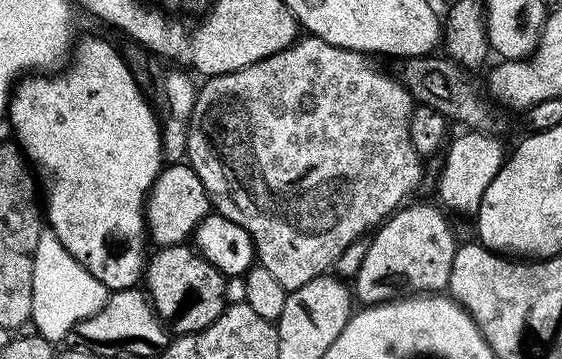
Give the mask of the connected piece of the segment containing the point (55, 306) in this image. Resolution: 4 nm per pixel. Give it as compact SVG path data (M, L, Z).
M41 231L34 254L34 298L32 299L31 327L50 341L60 339L71 333L72 327L94 314L108 299L108 289L87 272L75 258L68 253L66 246L58 242L51 231Z

